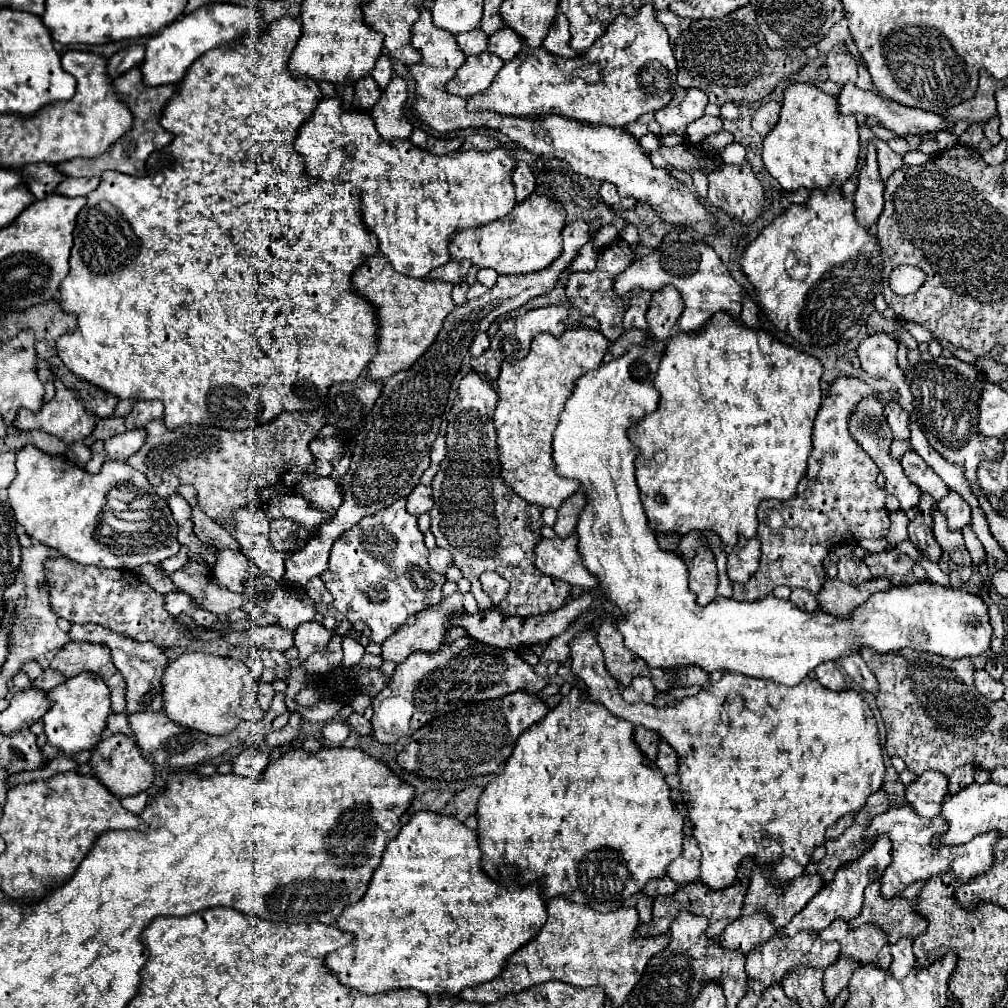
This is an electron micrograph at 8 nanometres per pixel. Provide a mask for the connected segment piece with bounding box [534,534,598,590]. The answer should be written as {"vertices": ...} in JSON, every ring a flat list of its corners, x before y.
{"vertices":[[578,536,570,538,542,538,534,548,534,566,552,578,564,580,570,586,580,586,582,590,592,590,598,586,598,580,584,570,578,554]]}

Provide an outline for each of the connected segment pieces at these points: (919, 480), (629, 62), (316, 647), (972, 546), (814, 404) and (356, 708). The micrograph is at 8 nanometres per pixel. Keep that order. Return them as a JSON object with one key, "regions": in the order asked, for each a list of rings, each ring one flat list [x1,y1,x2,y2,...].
{"regions":[[[906,452,900,462,902,462,904,470,906,470,906,476,922,492,928,492,936,500,942,500,950,492,948,486,942,482,942,478,938,478,938,474,934,474,934,470,930,470,930,466,916,452]],[[644,4,636,16,616,16,604,36,598,38,588,52,566,60,566,64,558,64,558,58,542,48,516,56,500,68,488,90,466,100,466,108,470,112,494,110,498,114,530,118,558,114,582,124,606,126,624,126,636,122,640,114,658,110,656,122,664,132,674,134,704,116,708,98,702,90,694,88,680,88,674,94,676,58,666,30,654,20,656,12,650,4]],[[304,622,294,632,294,648,298,650,300,658,308,658,312,652,324,652,332,636,334,636,334,632,324,628,322,624]],[[964,528,962,534,964,534,964,540,966,540,966,548,968,548,970,556,972,556,972,564,984,564,986,562,986,550,978,542,976,534,970,528]],[[716,314,698,334,678,334,670,340,666,346,666,352,660,360,658,374,654,378,654,386,660,392,660,404,658,410,644,416,642,422,638,422,630,430,630,440,640,448,640,454,636,458,636,482,640,488,640,498,648,516,648,524,654,532,678,532,688,534,692,530,708,530,714,532,722,544,736,546,738,538,754,538,756,536,756,508,762,500,788,500,796,494,796,486,800,478,806,474,806,460,812,450,812,424,814,416,820,408,820,378,822,378,822,364,818,358,810,358,808,354,802,354,794,350,792,346,786,346,772,338,764,330,750,330,742,324,738,324,728,314]],[[358,694,351,701,353,711,359,714,363,714,365,709,371,705,372,699,368,695]]]}

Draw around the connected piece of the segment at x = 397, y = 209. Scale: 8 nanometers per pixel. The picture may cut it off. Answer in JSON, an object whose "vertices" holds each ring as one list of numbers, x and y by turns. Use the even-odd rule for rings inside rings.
{"vertices":[[340,96,324,98,310,120,298,130,298,140,294,150,306,160,306,172,314,178,332,180,332,182,350,182,360,188,360,210,366,228,378,236,382,254,392,262,394,270,412,278,426,278,430,270,450,262,448,244,454,238,454,232,476,228,492,220,504,218,514,208,514,186,512,170,516,160,506,156,502,148,490,152,452,152,446,156,434,156,410,140,386,142,374,128,370,114,358,110,344,110]]}

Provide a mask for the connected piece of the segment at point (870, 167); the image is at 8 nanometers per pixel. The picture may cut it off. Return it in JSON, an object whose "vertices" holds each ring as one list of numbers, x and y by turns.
{"vertices":[[868,144,866,164,858,174,858,188,854,194,854,218,858,224,862,224,862,228,872,228,876,224,884,206,882,194,884,194,884,182,878,172,876,148,874,144]]}

